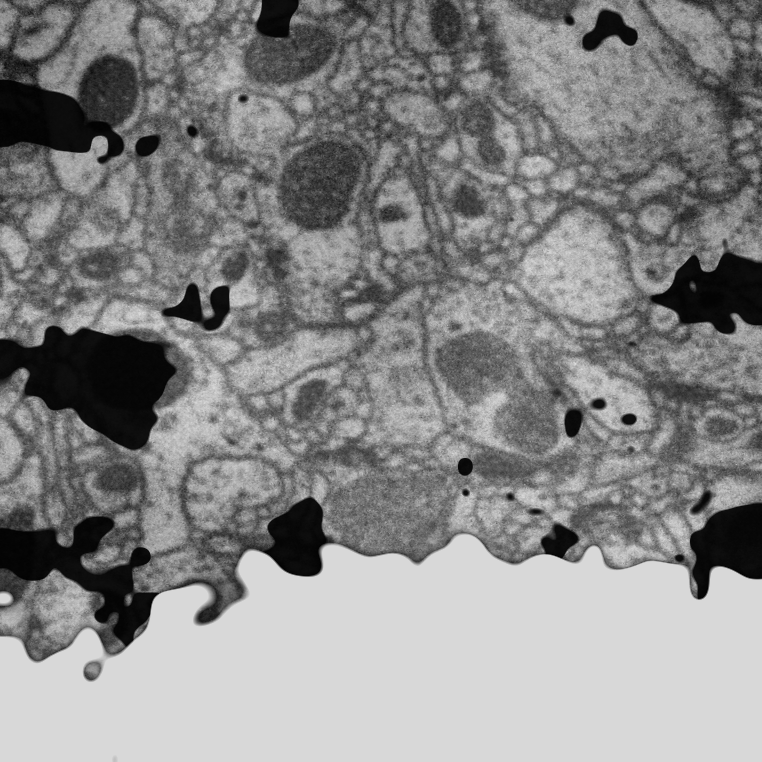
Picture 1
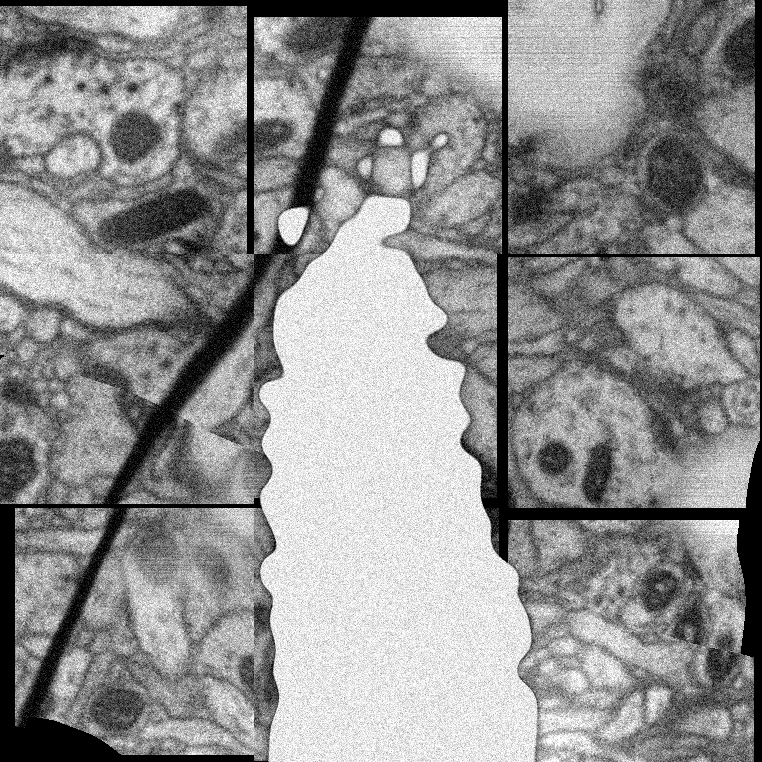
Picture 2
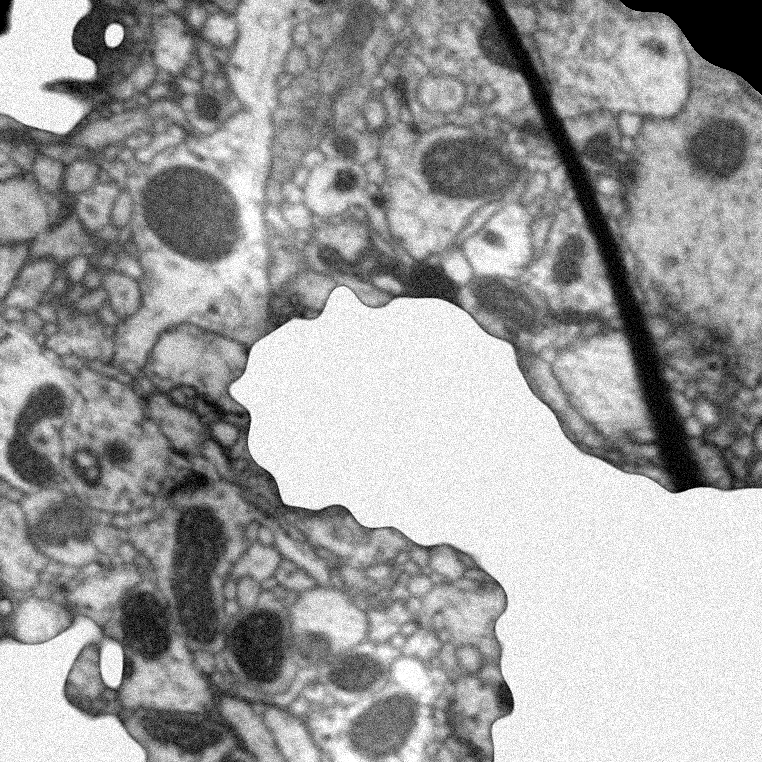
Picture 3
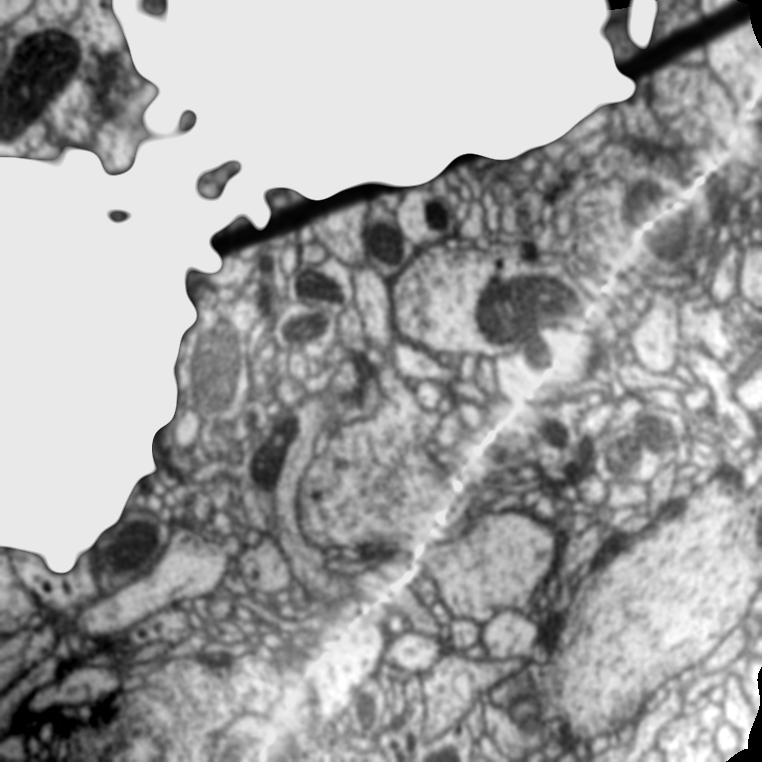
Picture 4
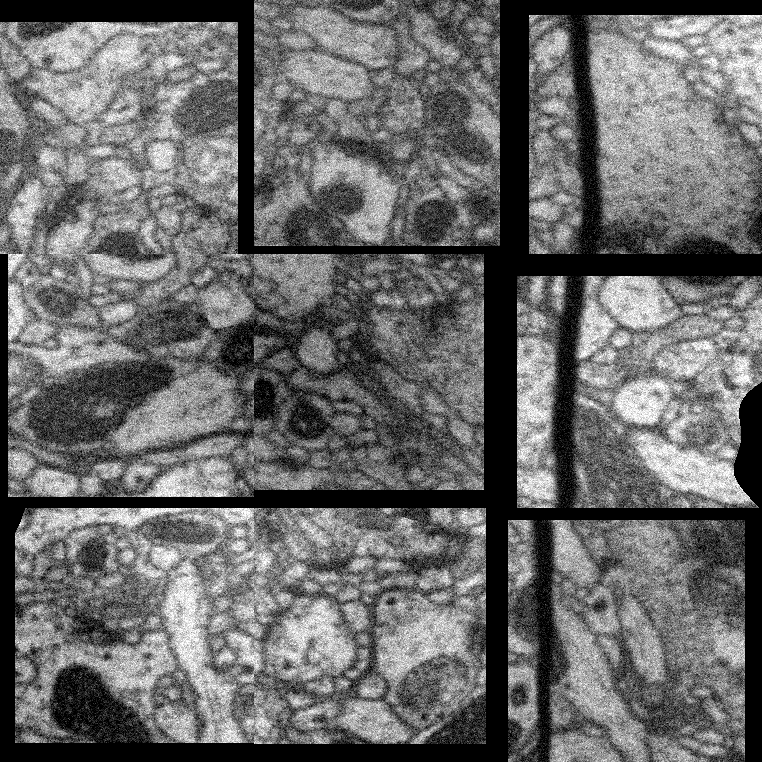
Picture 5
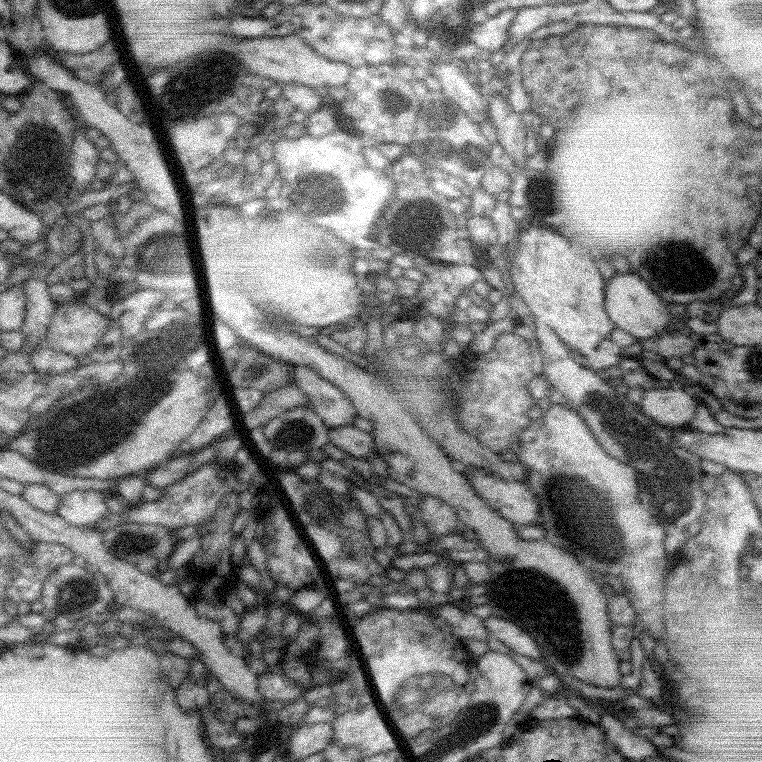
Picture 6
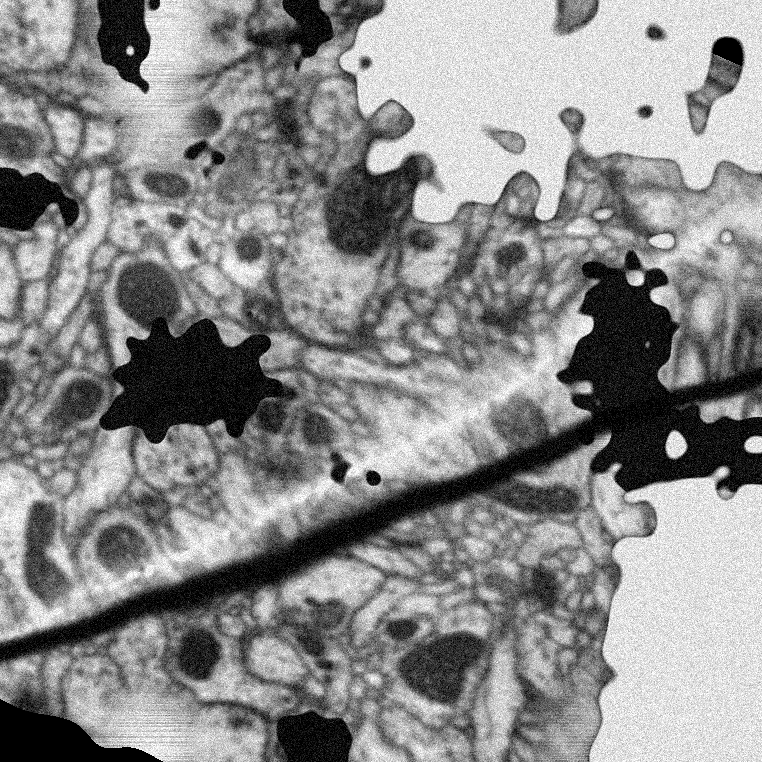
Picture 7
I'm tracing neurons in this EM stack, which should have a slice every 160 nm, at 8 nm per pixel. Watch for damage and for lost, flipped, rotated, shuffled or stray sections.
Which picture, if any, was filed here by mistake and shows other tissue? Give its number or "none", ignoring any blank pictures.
2

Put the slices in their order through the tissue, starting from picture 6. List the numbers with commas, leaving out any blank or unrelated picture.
6, 5, 4, 7, 1, 3

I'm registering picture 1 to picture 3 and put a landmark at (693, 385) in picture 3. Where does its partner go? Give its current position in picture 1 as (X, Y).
(669, 164)

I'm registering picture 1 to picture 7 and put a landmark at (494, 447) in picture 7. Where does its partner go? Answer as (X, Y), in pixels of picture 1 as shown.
(450, 390)

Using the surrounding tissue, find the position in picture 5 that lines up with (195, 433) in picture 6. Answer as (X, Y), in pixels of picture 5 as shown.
(184, 440)

